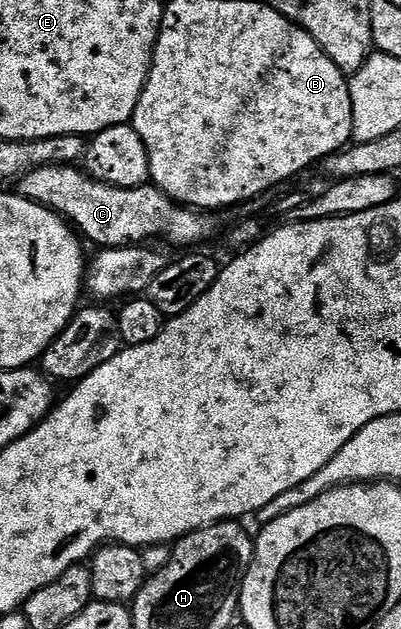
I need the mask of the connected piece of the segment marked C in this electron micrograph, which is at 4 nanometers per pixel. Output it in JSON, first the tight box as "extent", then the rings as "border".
{"extent":[18,165,216,249],"border":[[[76,165],[36,167],[20,176],[18,186],[19,194],[64,216],[87,242],[89,239],[97,243],[100,249],[131,247],[152,241],[148,239],[165,239],[176,247],[192,249],[197,246],[195,243],[206,242],[216,227],[211,214],[178,205],[155,185],[115,187],[98,181]]]}

